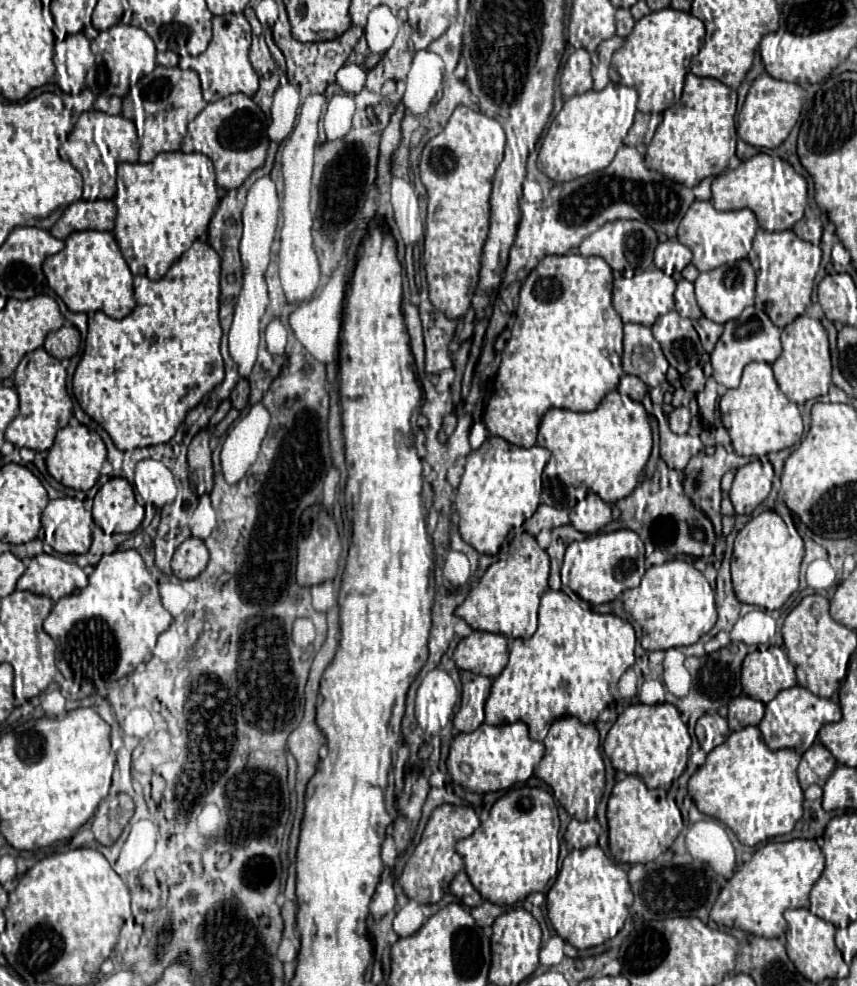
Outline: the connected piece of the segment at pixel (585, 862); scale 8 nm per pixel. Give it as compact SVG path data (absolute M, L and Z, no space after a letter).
M600 847L574 849L562 863L548 895L548 917L556 933L576 949L588 949L615 937L632 905L632 891L622 864L614 862Z

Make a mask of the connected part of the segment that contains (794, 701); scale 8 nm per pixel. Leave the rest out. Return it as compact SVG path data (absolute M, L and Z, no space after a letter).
M796 685L790 689L780 691L768 705L766 705L766 715L760 721L758 729L762 731L762 737L770 749L796 749L798 753L804 753L816 739L818 731L826 723L840 721L840 705L834 703L832 699L822 699L810 693L808 689Z

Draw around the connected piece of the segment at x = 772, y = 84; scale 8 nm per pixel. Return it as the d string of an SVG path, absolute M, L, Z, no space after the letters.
M762 73L750 87L744 107L738 117L738 135L742 141L754 145L754 147L764 147L764 149L774 149L786 141L790 135L792 127L796 125L802 103L804 103L806 91L798 83L786 83L770 77L768 73Z

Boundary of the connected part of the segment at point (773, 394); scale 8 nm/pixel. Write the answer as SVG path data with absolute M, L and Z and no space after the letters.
M750 363L744 367L740 385L720 397L720 413L734 451L742 457L764 457L772 451L792 447L800 441L804 431L800 409L780 391L768 363Z

